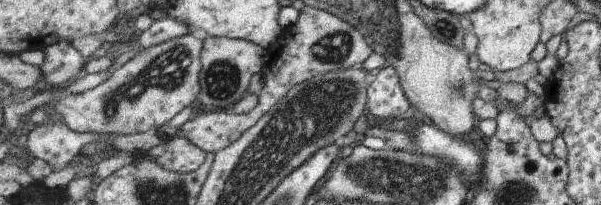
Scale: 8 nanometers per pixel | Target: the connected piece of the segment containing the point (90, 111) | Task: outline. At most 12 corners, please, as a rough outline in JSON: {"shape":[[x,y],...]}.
{"shape":[[205,40],[141,50],[55,100],[78,133],[158,131],[200,99]]}

